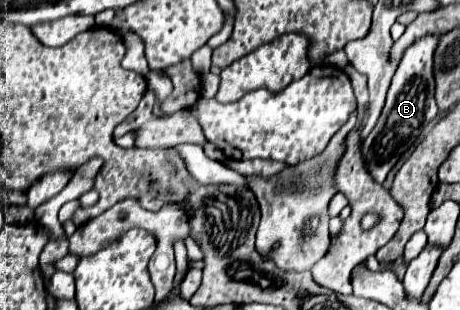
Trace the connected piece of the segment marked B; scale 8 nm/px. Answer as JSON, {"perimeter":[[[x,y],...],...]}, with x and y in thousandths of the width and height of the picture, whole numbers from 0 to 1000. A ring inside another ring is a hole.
{"perimeter":[[[922,116],[878,168],[865,226],[848,265],[830,368],[813,419],[787,458],[787,510],[796,548],[804,555],[817,594],[830,594],[839,581],[843,555],[857,542],[870,503],[900,465],[917,413],[952,368],[943,329],[943,245],[939,245],[939,181],[943,181],[948,135],[952,135],[948,116]]]}

